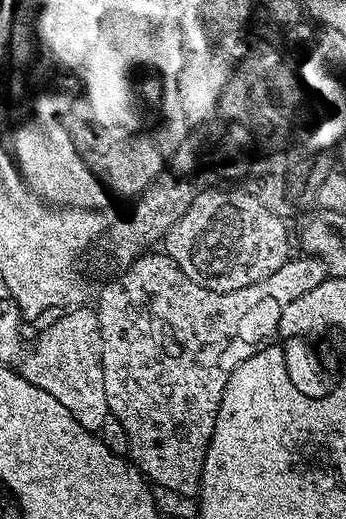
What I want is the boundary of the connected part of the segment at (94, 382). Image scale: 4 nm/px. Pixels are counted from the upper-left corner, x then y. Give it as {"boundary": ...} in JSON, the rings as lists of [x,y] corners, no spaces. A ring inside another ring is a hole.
{"boundary":[[[80,305],[68,310],[60,319],[55,319],[35,339],[35,344],[30,344],[29,350],[24,354],[17,370],[37,389],[45,389],[49,397],[57,397],[65,409],[69,409],[72,417],[79,422],[86,431],[95,433],[100,430],[102,423],[109,416],[107,402],[105,401],[105,377],[101,365],[101,325],[99,324],[98,310],[90,306]]]}

